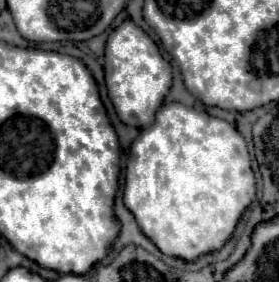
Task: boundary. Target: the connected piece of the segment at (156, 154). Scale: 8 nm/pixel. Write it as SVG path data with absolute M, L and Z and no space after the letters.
M167 103L157 111L153 125L141 131L131 143L125 169L125 207L135 215L141 231L163 255L195 261L205 253L219 251L233 235L239 217L255 197L255 175L245 139L239 131L205 111L195 111L183 103Z

